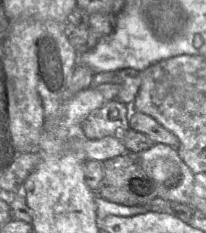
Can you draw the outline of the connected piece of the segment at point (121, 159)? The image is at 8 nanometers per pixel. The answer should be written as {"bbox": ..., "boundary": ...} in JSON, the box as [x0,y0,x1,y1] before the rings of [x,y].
{"bbox":[96,153,158,207],"boundary":[[[126,153],[102,162],[103,179],[96,191],[97,196],[128,207],[145,206],[158,198],[155,182],[144,171],[135,154]]]}

